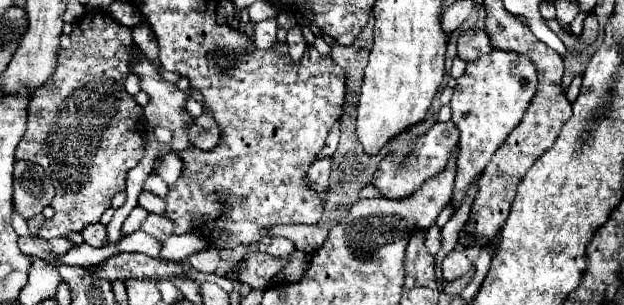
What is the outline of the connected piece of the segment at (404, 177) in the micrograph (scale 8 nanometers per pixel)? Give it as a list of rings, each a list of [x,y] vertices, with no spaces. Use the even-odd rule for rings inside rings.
[[[453,121],[447,123],[435,123],[429,133],[425,133],[423,137],[419,137],[415,151],[411,157],[405,159],[403,165],[397,165],[393,161],[393,157],[385,157],[373,177],[373,185],[381,191],[383,197],[391,197],[391,199],[403,199],[413,195],[431,175],[437,175],[439,171],[443,171],[443,167],[447,165],[447,159],[451,155],[451,147],[455,147],[459,143],[459,131],[455,127]]]

